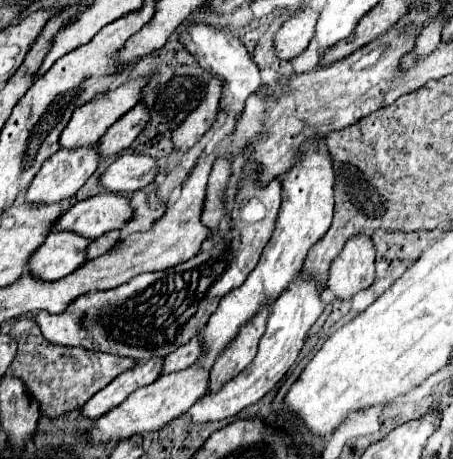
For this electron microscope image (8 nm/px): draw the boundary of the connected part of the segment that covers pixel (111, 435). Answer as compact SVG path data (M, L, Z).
M200 363L190 365L188 369L174 371L168 375L162 375L154 383L136 389L124 403L108 411L100 417L100 425L96 425L96 433L92 433L92 441L120 441L132 435L146 435L154 433L172 419L186 413L194 401L198 401L202 395L208 393L210 383L210 371L204 369Z

